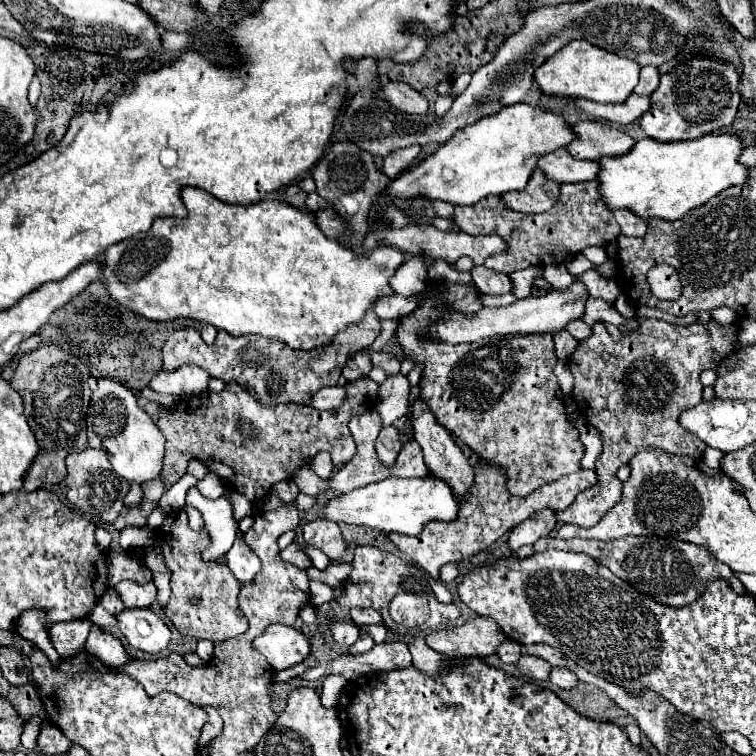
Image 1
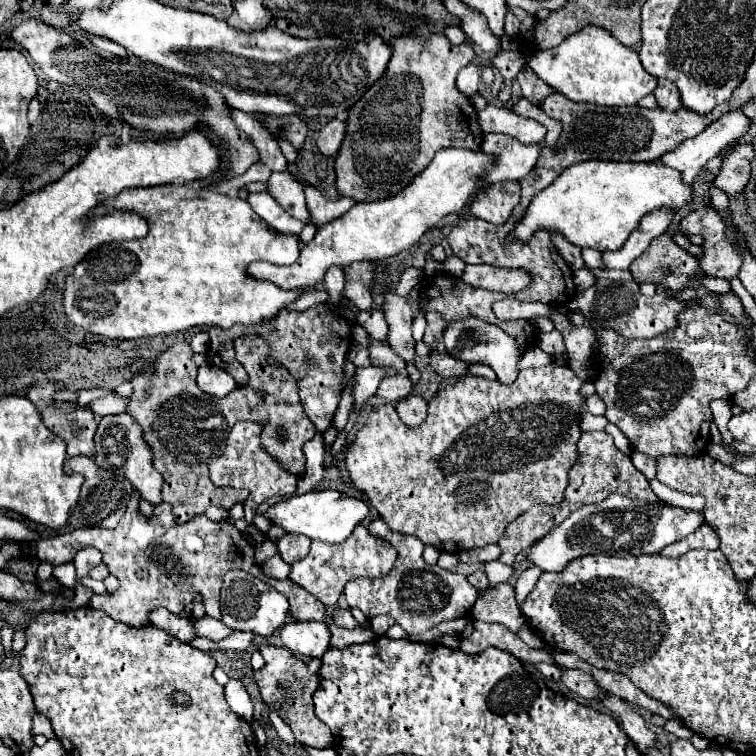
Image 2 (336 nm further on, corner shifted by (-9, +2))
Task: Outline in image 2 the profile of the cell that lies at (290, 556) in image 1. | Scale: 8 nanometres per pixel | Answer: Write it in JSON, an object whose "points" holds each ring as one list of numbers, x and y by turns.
{"points":[[286,533,280,541,278,541,278,551,280,551,280,557,292,565,300,559,304,559,310,551,310,539,304,537,304,535,292,535,292,533]]}

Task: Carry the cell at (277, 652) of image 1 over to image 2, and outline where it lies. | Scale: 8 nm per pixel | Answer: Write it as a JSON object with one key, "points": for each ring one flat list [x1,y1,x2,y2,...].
{"points":[[290,621,280,629,282,645,294,653,322,657,330,649,330,629,318,621]]}

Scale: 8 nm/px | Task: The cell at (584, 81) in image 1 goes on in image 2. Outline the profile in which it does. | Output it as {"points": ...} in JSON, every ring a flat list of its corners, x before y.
{"points":[[584,27,554,49,528,53,526,65,542,81,546,81,568,99,596,103,604,107,636,105,656,87,656,77,652,77,642,67,638,53,632,47,624,47,622,43,618,43,618,39,614,39,612,35,608,35,608,31,600,27]]}

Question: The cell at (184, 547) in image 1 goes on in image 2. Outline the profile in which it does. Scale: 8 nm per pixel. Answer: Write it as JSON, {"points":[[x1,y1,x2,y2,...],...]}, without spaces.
{"points":[[262,643,258,647,258,651,262,653,266,665,258,673,254,673,254,679,260,687,260,695,262,695,264,703,268,703,272,709,276,709,280,713,280,717,294,731,296,741,300,741,304,745,310,745,310,747,316,747,316,749,330,747,332,745,332,733,328,731,328,725,322,723,314,713,312,695,320,687,318,675,312,675,308,671,308,665,300,657,292,655,292,651,280,647,280,645]]}

